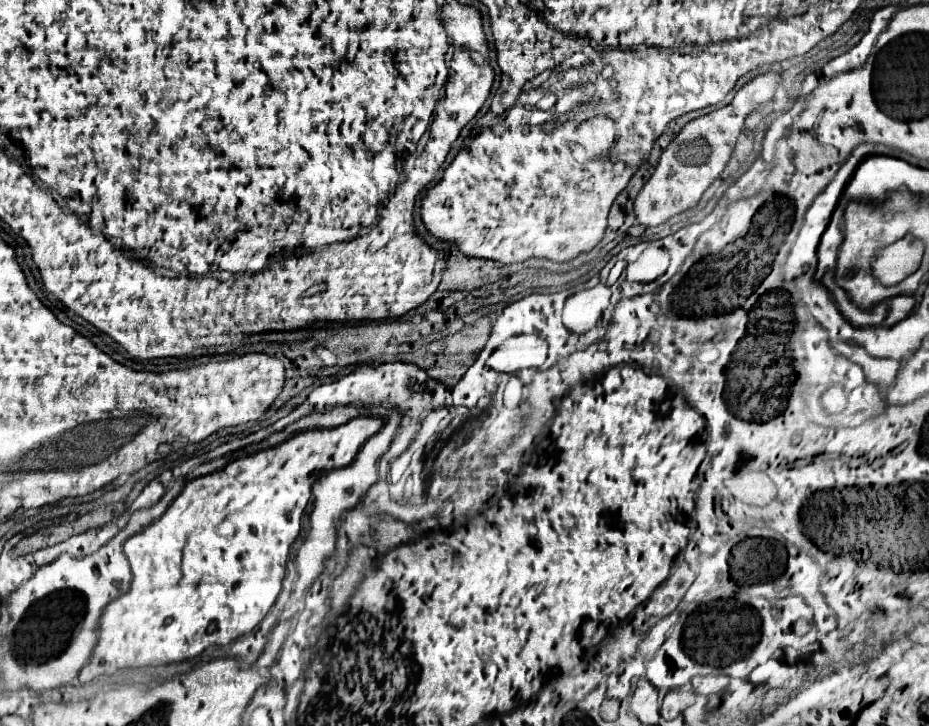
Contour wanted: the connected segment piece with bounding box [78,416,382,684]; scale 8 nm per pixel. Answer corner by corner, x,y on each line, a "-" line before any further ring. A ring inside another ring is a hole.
354,418
350,420
348,424
342,424
338,428
330,428
330,430
308,430
308,432
300,432
300,434
294,434
290,440
286,440
284,444
280,446
274,446
274,448
268,448
268,450
262,450
258,454
252,454
252,456
246,456
246,458
238,458
230,464
226,464
224,470
218,470
214,474
208,474
208,476
200,476
192,482
188,482
188,486
180,492
180,496
172,502
172,506
162,514
162,518
158,518
156,522
152,522
150,526
146,526
142,532
130,536
124,544
124,554
126,558
130,560
130,566
132,566
132,584
130,584
130,590
126,594
122,594
120,598
116,598
114,602
110,602
102,616
100,616
100,622
98,622
98,642
92,650
92,656
88,660
88,664
80,670
80,676
78,676
78,682
80,684
88,684
90,680
98,678
98,676
104,676
104,674
114,674
116,670
122,670
122,668
158,668
158,666
166,666
170,662
182,662
182,660
190,660
194,656
198,656
200,652
204,652
208,646
226,646
230,642
234,642
238,636
250,632
264,616
266,612
270,610
270,606
274,604
276,596
280,594
280,588
282,588
282,580
286,576
286,560
288,560
288,552
290,552
290,546
292,542
296,540
298,532
300,532
300,518
304,514
304,508
310,500
310,490
312,490
312,484
322,478
326,472
330,470
336,470
336,468
344,468
348,466
358,450
362,448
362,444
372,436
376,434
378,430
382,428
382,418
-
210,622
216,622
216,628
214,632
208,632
208,624

